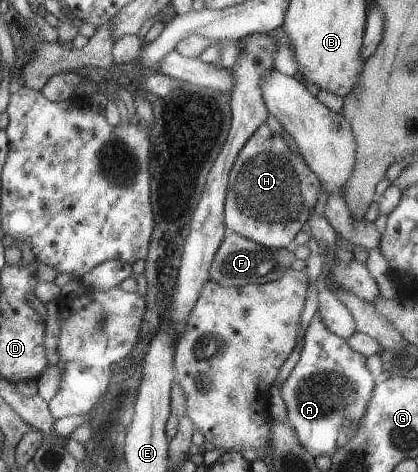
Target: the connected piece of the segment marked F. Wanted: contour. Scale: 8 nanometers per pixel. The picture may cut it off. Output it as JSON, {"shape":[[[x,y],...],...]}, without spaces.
{"shape":[[[227,232],[210,266],[209,281],[222,287],[244,287],[263,284],[281,278],[286,268],[293,268],[296,256],[288,249],[275,250],[246,239],[239,233]]]}

